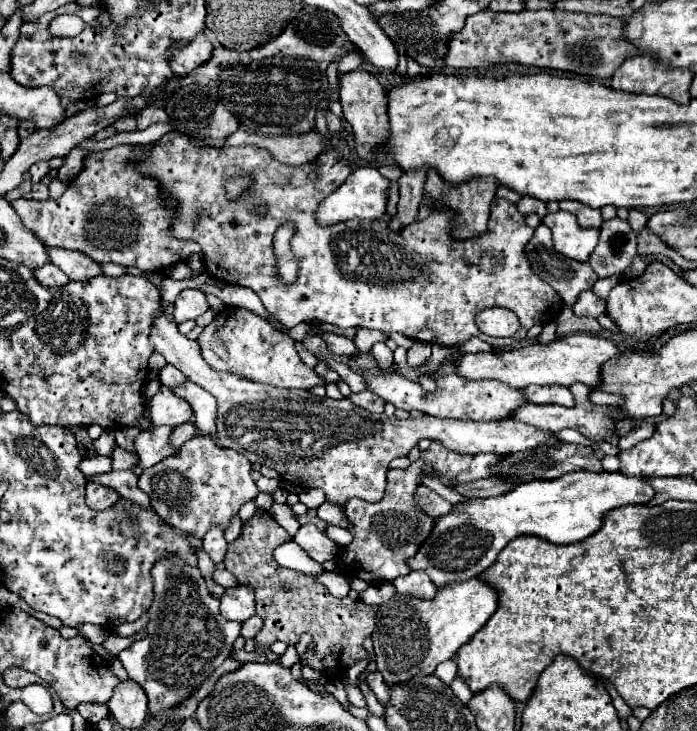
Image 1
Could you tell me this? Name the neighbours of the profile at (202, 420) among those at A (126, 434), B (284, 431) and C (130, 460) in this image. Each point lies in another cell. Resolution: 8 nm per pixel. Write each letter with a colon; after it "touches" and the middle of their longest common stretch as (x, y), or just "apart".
A: apart
B: touches (212, 396)
C: apart

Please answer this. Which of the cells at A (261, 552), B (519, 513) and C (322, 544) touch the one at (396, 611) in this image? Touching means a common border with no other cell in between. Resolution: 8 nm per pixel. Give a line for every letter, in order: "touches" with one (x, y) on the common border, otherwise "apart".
A: touches (375, 621)
B: touches (458, 580)
C: apart

